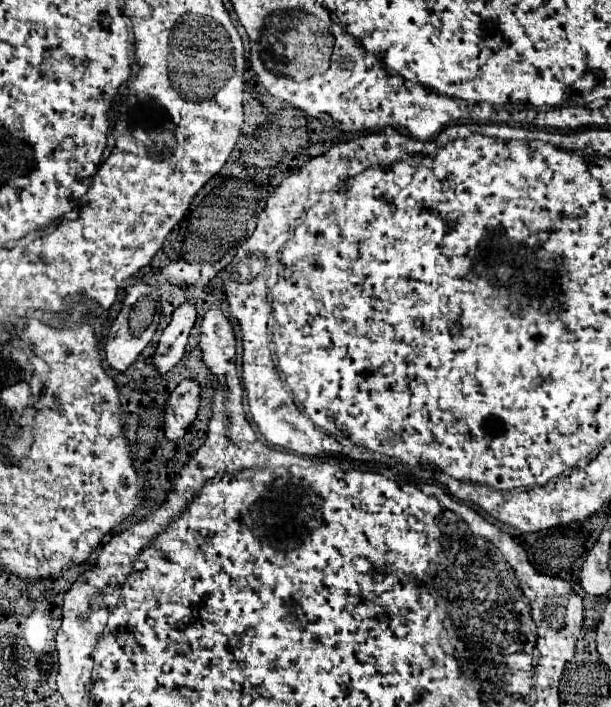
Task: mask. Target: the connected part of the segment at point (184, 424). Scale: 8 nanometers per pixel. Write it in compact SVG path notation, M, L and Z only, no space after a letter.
M184 379L176 385L168 399L164 417L164 431L168 439L180 439L194 423L196 411L200 407L200 393L202 387L196 379Z

